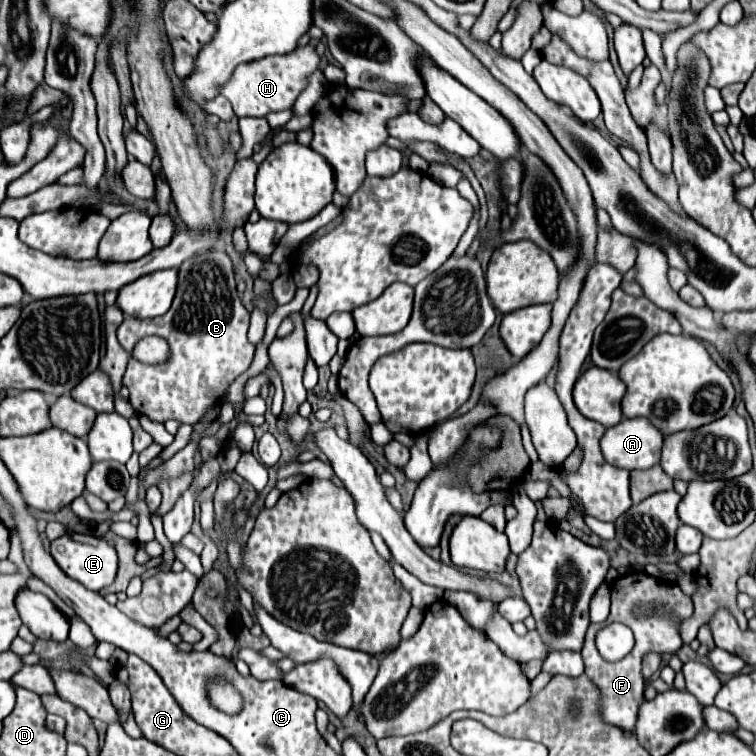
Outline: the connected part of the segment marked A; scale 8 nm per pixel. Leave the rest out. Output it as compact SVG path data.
M643 417L621 419L621 423L609 427L601 437L605 461L627 471L657 465L661 445L663 435Z

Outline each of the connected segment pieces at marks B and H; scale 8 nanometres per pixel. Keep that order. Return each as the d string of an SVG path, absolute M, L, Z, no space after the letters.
M211 249L183 261L179 265L177 293L175 293L171 309L161 317L153 317L145 321L135 321L127 317L117 329L117 339L121 347L129 353L133 351L135 343L147 335L161 335L167 339L171 347L171 357L163 365L145 365L135 361L133 357L129 359L123 385L129 389L129 401L133 409L139 415L147 415L149 419L161 421L161 423L169 419L177 419L181 423L197 423L207 411L207 407L219 403L219 397L223 397L227 385L251 365L255 345L249 343L247 329L249 329L249 313L239 301L229 255L223 249Z
M305 45L297 47L293 53L283 57L265 57L261 61L253 61L247 65L239 65L231 77L231 81L225 85L221 95L225 95L237 117L265 117L273 111L285 111L291 109L299 93L307 87L307 79L313 71L319 69L321 57L315 47Z

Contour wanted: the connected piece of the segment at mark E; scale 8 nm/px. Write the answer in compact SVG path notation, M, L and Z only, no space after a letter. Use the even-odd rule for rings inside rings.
M63 535L51 541L51 557L63 569L63 573L67 573L67 577L71 577L73 581L79 581L91 591L101 591L103 587L109 587L117 575L115 549L105 539L97 539L93 535ZM73 539L83 539L83 543Z

